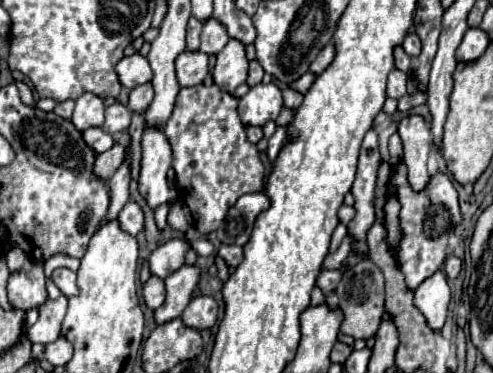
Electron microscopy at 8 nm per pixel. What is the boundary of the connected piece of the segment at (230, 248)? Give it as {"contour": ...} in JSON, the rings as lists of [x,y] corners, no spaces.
{"contour":[[[221,245],[217,253],[227,261],[227,265],[233,265],[233,267],[237,267],[243,261],[243,247],[239,245]]]}

